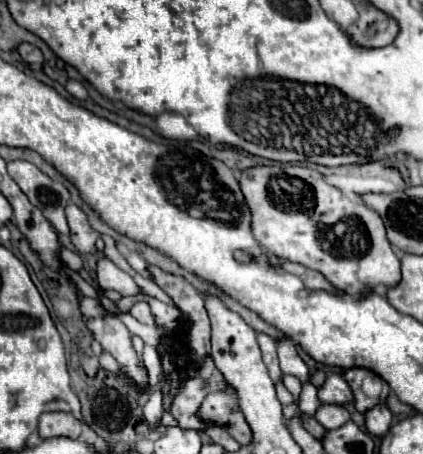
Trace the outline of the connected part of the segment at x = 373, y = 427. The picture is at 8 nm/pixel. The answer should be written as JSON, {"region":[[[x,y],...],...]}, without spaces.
{"region":[[[384,404],[366,412],[366,428],[374,436],[384,436],[390,428],[390,422],[392,422],[392,412]]]}

